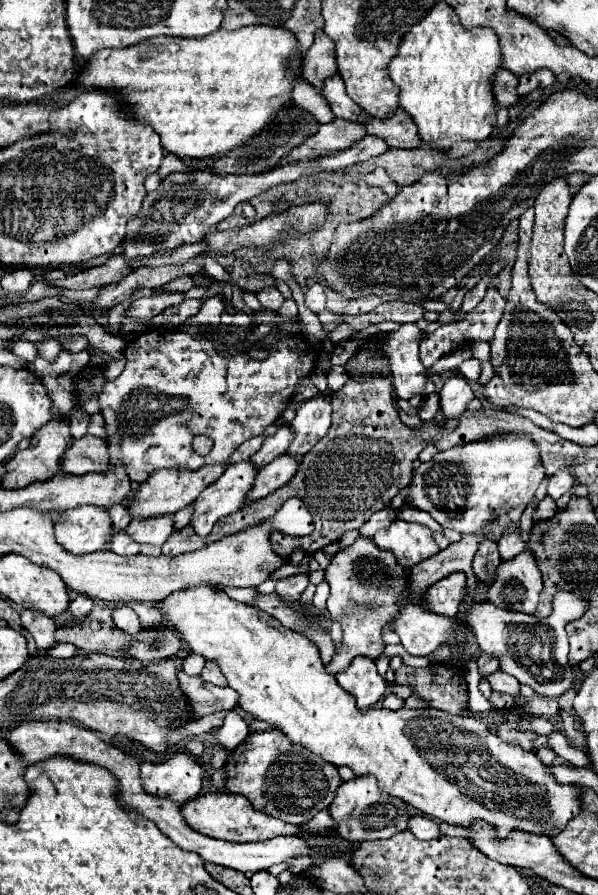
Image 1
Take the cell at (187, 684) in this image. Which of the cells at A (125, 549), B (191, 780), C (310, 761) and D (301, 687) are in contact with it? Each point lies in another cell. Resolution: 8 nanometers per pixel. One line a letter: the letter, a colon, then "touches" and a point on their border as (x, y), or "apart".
A: apart
B: apart
C: apart
D: touches (235, 691)

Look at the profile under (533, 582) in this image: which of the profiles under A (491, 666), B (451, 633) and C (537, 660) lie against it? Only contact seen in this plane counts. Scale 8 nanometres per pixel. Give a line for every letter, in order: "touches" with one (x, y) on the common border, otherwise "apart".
A: apart
B: apart
C: touches (509, 609)

